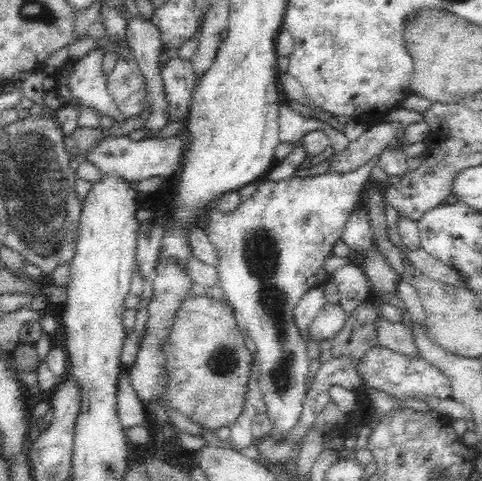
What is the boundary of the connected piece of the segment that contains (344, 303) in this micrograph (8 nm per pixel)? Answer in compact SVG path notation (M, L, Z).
M354 262L332 272L332 280L340 291L341 307L349 314L359 304L371 299L370 283L360 266Z

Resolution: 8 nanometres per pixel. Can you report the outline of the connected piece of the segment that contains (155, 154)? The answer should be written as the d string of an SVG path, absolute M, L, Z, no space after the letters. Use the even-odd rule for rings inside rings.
M185 129L180 130L176 136L170 136L170 138L147 138L134 141L128 135L109 137L96 142L96 146L92 146L92 150L88 154L84 154L83 159L92 162L104 174L118 175L130 182L152 178L156 175L168 178L172 174L178 173L182 168L190 138L191 135Z

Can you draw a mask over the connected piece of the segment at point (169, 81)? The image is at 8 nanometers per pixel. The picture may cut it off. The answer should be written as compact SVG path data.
M175 57L161 67L160 74L168 95L168 122L185 118L198 80L191 63Z

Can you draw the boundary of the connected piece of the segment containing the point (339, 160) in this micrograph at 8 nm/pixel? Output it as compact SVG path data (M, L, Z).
M382 122L370 127L358 136L358 140L349 142L347 148L341 152L334 152L330 157L330 171L347 173L360 168L369 160L377 158L392 139L398 134L404 134L405 126L401 122Z

